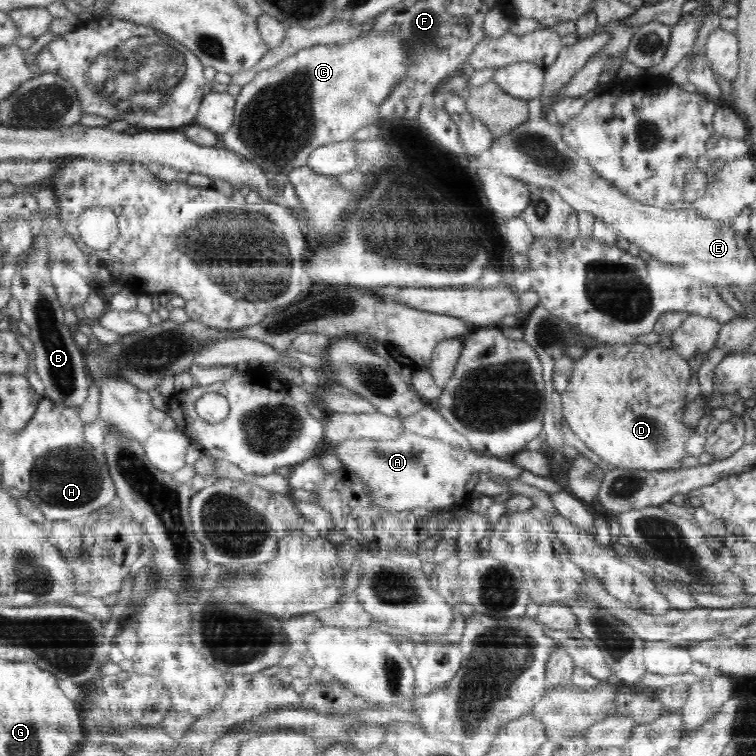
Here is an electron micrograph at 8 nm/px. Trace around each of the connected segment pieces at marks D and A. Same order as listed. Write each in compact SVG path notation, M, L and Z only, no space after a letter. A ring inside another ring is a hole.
M604 344L586 350L585 357L575 362L575 371L562 393L563 417L570 430L584 442L586 448L600 459L605 469L676 471L684 468L683 460L689 456L686 442L696 429L684 423L684 409L691 368L687 359L674 348L658 344Z
M404 432L398 440L346 440L342 444L322 445L320 454L334 455L344 468L360 476L369 487L371 496L380 505L392 510L416 507L439 510L468 499L466 483L472 473L505 476L516 479L523 472L511 459L500 459L478 452L462 451L437 439L427 439L412 432Z

